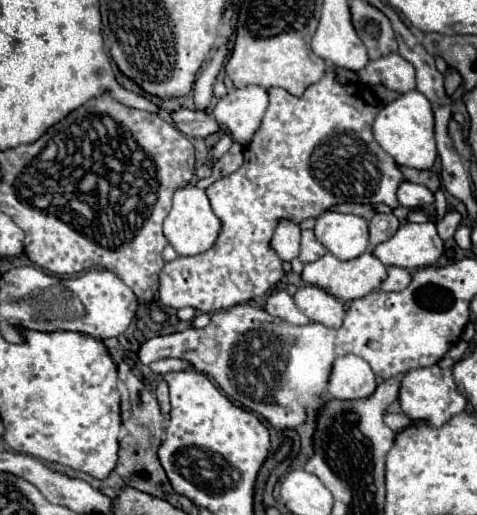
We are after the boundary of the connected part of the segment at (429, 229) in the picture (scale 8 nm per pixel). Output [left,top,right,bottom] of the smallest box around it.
[372,223,444,269]

